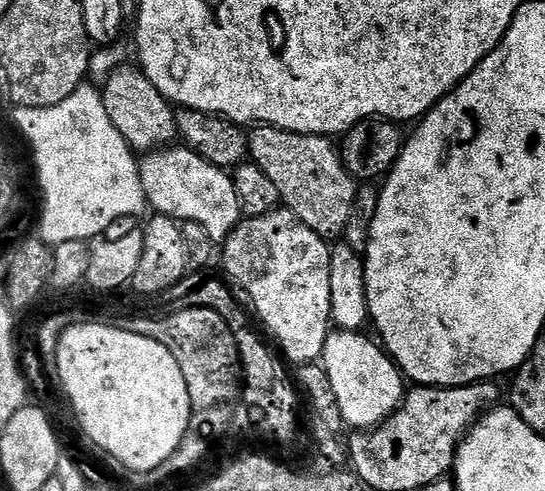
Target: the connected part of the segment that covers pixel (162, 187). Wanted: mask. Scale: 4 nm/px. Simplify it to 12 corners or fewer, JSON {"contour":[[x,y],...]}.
{"contour":[[186,146],[142,157],[158,215],[216,242],[241,219],[234,179]]}

